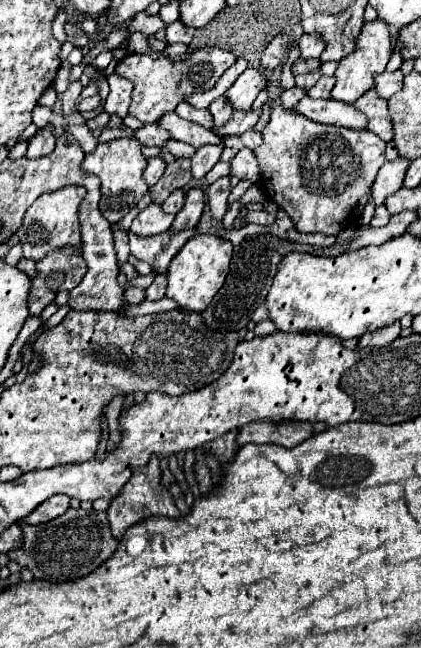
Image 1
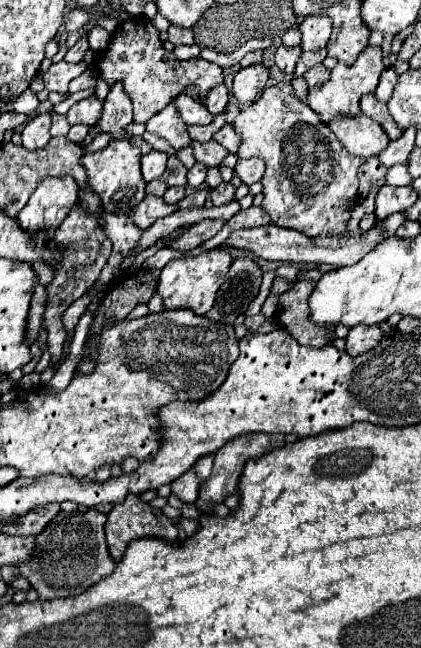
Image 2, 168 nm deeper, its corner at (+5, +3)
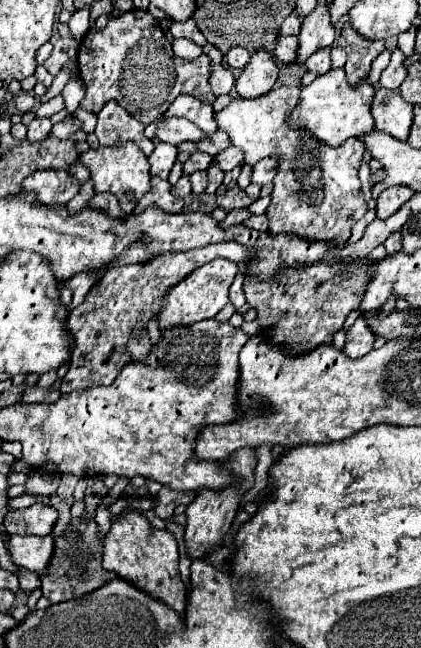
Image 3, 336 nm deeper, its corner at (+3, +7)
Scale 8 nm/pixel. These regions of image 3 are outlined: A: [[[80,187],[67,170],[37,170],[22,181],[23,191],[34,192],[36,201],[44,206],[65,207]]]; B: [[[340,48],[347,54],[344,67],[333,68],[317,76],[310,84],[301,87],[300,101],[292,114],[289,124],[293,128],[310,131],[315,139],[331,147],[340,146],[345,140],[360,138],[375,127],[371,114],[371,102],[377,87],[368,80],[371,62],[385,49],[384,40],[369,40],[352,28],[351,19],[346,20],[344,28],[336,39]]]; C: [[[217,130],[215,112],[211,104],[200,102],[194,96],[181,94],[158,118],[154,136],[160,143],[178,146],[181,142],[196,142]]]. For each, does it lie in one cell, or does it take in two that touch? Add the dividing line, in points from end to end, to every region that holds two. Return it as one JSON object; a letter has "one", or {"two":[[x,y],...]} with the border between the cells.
{"A":"one","B":{"two":[[343,67],[345,78],[350,83],[359,82],[366,77]]},"C":{"two":[[156,124],[171,116],[175,116],[189,120],[207,134]]}}

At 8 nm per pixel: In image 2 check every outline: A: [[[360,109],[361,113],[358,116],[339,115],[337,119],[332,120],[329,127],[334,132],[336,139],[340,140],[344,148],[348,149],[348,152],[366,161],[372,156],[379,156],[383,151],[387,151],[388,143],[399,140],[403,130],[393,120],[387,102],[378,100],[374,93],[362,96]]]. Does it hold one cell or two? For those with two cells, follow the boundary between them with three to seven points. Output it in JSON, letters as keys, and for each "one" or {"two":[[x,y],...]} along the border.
{"A":{"two":[[361,113],[363,112],[375,119],[391,140]]}}

